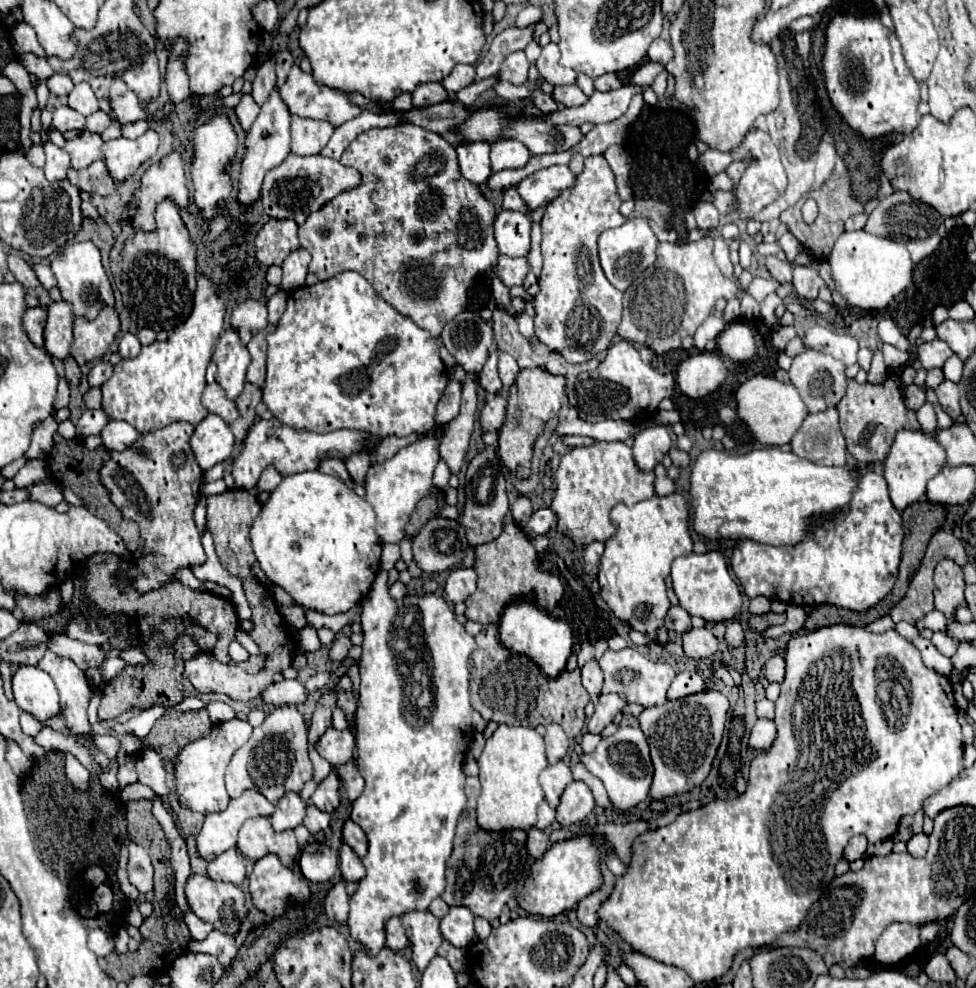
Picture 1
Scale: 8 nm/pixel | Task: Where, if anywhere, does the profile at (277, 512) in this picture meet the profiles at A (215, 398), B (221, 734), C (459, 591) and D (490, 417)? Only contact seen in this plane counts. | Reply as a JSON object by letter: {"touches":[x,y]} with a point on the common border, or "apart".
{"A":"apart","B":"apart","C":"apart","D":"apart"}

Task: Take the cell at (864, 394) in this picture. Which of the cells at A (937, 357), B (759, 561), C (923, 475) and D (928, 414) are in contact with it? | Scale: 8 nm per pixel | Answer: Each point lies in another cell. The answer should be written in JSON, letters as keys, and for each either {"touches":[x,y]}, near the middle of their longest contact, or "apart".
{"A":"apart","B":{"touches":[868,464]},"C":{"touches":[893,440]},"D":{"touches":[917,420]}}

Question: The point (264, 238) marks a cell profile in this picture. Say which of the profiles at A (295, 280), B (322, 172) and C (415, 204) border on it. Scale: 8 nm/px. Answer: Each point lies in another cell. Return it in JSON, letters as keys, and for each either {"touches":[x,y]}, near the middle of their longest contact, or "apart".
{"A":{"touches":[289,254]},"B":{"touches":[285,218]},"C":{"touches":[298,236]}}

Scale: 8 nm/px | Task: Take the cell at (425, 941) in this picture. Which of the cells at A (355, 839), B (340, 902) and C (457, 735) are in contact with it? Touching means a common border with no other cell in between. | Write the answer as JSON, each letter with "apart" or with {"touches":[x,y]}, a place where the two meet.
{"A":"apart","B":"apart","C":{"touches":[413,910]}}

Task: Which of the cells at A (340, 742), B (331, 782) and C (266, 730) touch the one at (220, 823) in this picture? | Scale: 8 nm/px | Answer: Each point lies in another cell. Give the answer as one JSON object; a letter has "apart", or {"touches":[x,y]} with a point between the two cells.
{"A":"apart","B":"apart","C":{"touches":[257,791]}}

